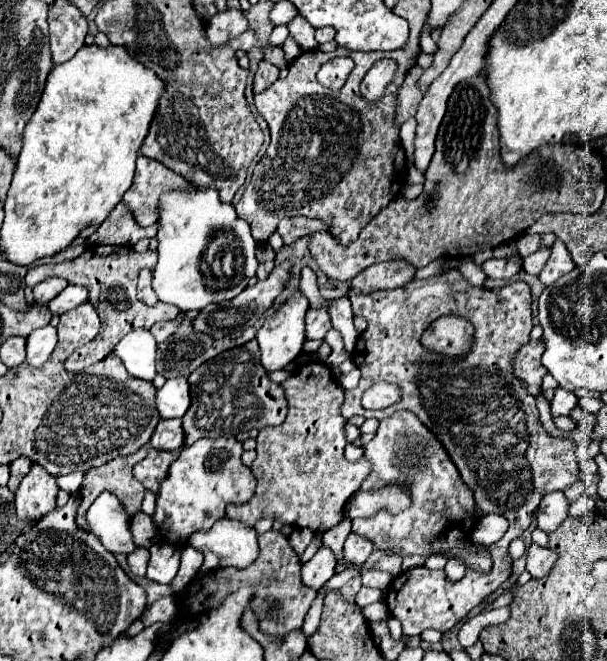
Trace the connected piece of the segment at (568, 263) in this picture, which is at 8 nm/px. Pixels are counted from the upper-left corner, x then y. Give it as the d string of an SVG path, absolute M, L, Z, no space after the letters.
M557 239L555 245L551 247L551 255L549 255L545 267L543 267L541 273L539 273L539 279L541 279L543 285L551 285L551 283L555 283L561 275L569 273L573 267L575 267L575 263L573 263L573 259L571 259L565 243Z

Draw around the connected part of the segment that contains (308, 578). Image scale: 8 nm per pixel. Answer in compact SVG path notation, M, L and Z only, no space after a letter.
M321 547L303 567L301 567L301 581L307 587L321 589L335 573L335 555L331 549Z

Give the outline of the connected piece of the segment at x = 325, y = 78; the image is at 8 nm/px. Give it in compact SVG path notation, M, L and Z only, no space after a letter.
M347 57L331 59L323 63L319 71L319 83L329 89L341 89L351 71L353 71L353 59L347 59Z

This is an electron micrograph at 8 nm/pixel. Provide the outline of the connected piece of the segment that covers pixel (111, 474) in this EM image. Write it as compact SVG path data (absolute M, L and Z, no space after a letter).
M143 447L143 449L139 449L137 453L133 453L133 455L129 455L129 457L117 457L117 459L113 459L113 461L109 461L107 465L101 465L101 467L97 467L97 469L89 469L89 471L85 473L83 483L81 483L81 489L79 489L79 493L81 493L81 505L79 505L77 517L75 517L75 521L77 521L77 525L79 525L81 529L89 531L89 523L85 523L85 509L93 503L93 499L97 499L97 495L99 495L101 491L109 491L109 493L117 495L117 499L119 499L121 505L125 507L127 519L133 519L133 515L135 515L137 511L141 511L141 501L143 501L143 495L145 495L145 487L133 477L131 471L133 471L133 465L139 463L145 455L147 455L147 449Z

